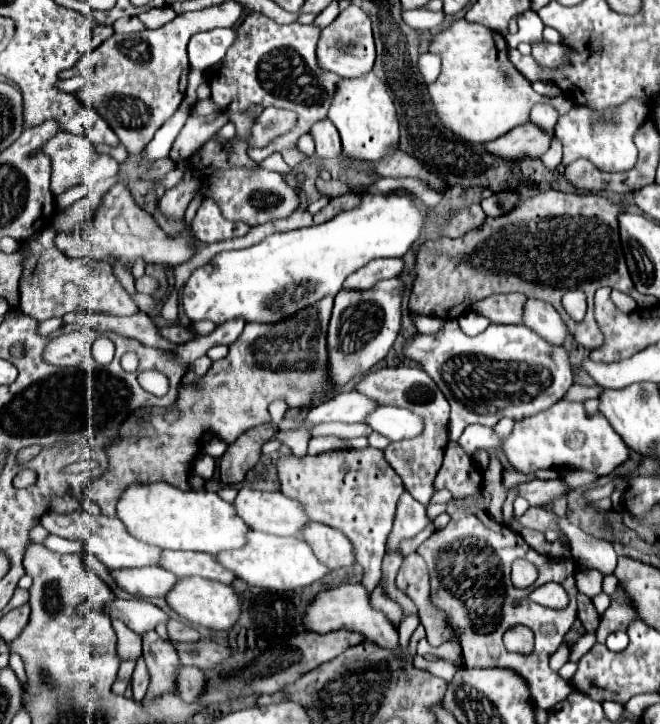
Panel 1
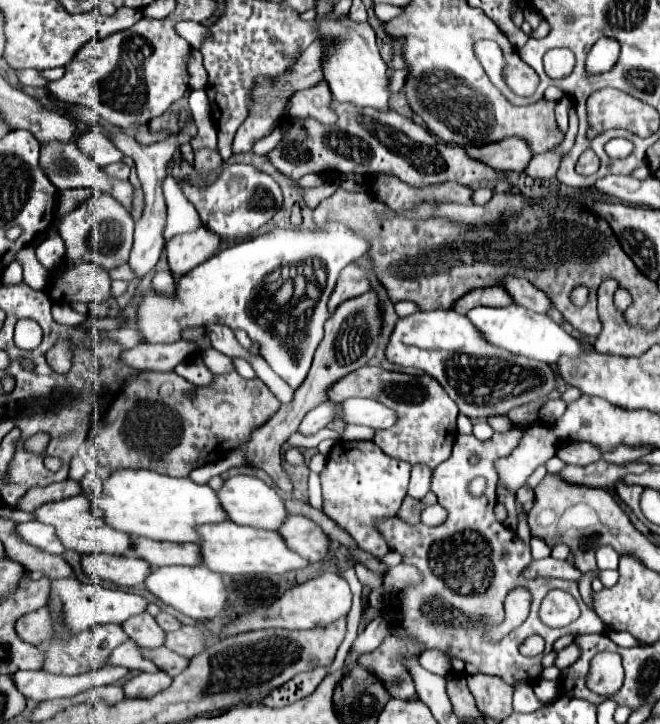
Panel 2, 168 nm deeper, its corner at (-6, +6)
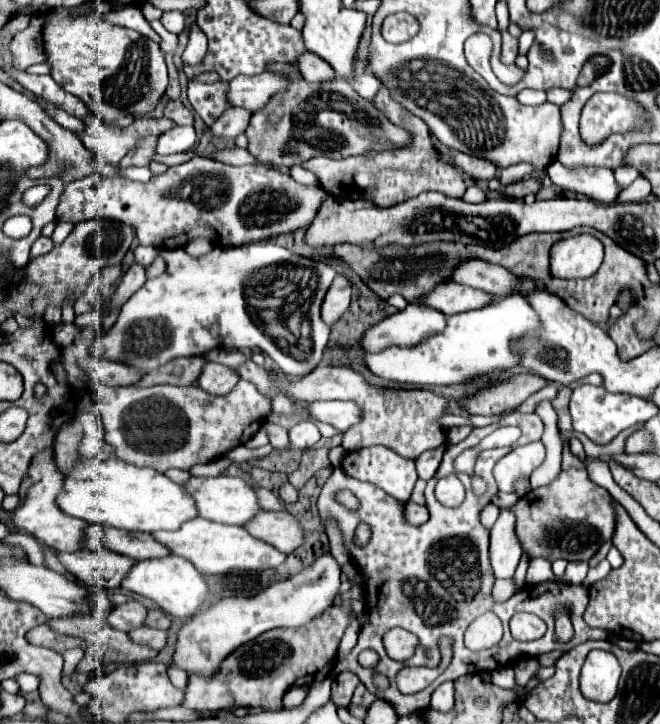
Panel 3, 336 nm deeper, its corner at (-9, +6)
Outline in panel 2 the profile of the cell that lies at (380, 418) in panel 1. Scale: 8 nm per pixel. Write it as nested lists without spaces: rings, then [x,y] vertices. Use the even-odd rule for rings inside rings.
[[[346,399],[340,403],[340,419],[350,425],[366,425],[372,429],[388,429],[396,423],[396,415],[374,399]]]

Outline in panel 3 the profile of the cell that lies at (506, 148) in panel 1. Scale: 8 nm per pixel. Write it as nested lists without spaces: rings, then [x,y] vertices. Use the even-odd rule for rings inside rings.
[[[455,153],[453,161],[455,161],[455,167],[461,169],[461,173],[465,177],[471,177],[475,181],[489,181],[489,179],[497,177],[497,171],[499,171],[495,167],[495,163],[491,163],[487,159],[465,155],[465,153]]]

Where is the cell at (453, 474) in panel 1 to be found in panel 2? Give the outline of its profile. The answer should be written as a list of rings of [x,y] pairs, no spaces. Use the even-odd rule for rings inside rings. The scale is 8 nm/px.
[[[514,425],[512,429],[498,433],[486,441],[476,439],[474,435],[458,435],[452,447],[452,455],[440,463],[434,469],[432,475],[432,491],[438,497],[438,503],[448,511],[448,517],[438,527],[428,525],[408,525],[398,515],[388,519],[378,519],[376,529],[388,543],[390,551],[396,551],[402,555],[402,563],[408,563],[416,567],[422,575],[422,581],[416,585],[406,585],[402,589],[402,605],[398,609],[400,619],[396,623],[398,631],[404,631],[408,637],[400,635],[388,635],[380,647],[376,647],[370,653],[358,655],[358,665],[366,667],[376,679],[382,681],[384,689],[402,701],[408,701],[416,695],[412,673],[404,665],[404,653],[412,659],[418,659],[422,651],[426,649],[438,649],[450,659],[452,673],[470,675],[470,673],[486,673],[486,675],[498,675],[506,683],[514,685],[516,681],[536,681],[542,671],[542,657],[522,657],[520,645],[530,635],[540,635],[546,641],[546,653],[552,649],[552,643],[558,637],[564,635],[580,635],[580,633],[604,633],[606,627],[602,619],[592,611],[578,593],[578,583],[562,581],[562,579],[532,579],[526,581],[520,577],[522,569],[532,561],[530,547],[524,545],[516,533],[512,533],[508,527],[498,523],[494,519],[494,501],[496,501],[496,469],[494,461],[498,457],[510,455],[510,451],[520,443],[524,431],[520,425]],[[478,453],[480,463],[470,465],[470,455]],[[474,475],[486,475],[488,487],[482,497],[472,497],[468,493],[468,483]],[[500,547],[508,551],[508,559],[500,559]],[[514,587],[526,587],[532,593],[532,605],[528,619],[510,631],[500,643],[484,643],[482,633],[486,625],[490,623],[502,623],[504,621],[504,599],[508,591]],[[552,589],[568,591],[576,597],[582,615],[578,621],[570,623],[564,629],[550,629],[538,619],[538,609],[544,599],[544,595]],[[452,607],[456,611],[452,611]],[[400,647],[406,647],[404,653],[396,653]],[[394,677],[400,679],[400,685],[394,687]]]

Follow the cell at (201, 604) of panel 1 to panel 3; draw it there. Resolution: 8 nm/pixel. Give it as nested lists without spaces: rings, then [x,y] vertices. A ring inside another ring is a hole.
[[[169,555],[163,559],[135,561],[133,569],[129,571],[121,587],[155,601],[165,613],[179,619],[189,619],[191,615],[195,615],[209,597],[209,587],[205,583],[205,577],[193,567],[193,563],[177,555]]]

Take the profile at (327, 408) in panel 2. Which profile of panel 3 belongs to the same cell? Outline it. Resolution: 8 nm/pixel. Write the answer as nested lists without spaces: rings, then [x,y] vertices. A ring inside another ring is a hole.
[[[303,421],[303,423],[295,425],[295,427],[289,431],[291,449],[309,449],[309,447],[313,447],[319,439],[321,439],[319,429],[315,429],[315,425],[309,423],[309,421]]]

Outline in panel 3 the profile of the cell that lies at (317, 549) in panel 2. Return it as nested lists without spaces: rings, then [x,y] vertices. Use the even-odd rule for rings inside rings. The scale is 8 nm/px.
[[[261,509],[255,515],[255,519],[251,519],[245,525],[245,529],[253,537],[271,543],[273,547],[277,547],[285,555],[299,549],[305,541],[299,519],[293,517],[287,509],[285,511],[275,511],[275,513]]]

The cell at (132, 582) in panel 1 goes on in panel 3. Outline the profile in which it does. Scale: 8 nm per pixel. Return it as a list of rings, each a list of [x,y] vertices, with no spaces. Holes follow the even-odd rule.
[[[107,549],[59,553],[59,561],[85,585],[107,591],[121,587],[127,571],[135,565],[135,561],[131,561],[129,557]]]

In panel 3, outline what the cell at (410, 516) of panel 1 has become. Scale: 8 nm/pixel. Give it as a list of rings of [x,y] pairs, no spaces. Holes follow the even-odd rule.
[[[439,447],[439,449],[433,449],[433,451],[425,451],[425,453],[421,453],[421,455],[415,459],[417,473],[419,473],[419,477],[421,477],[423,481],[429,481],[429,479],[435,475],[435,471],[437,471],[437,467],[439,467],[439,463],[441,463],[443,451],[445,451],[445,447]]]

